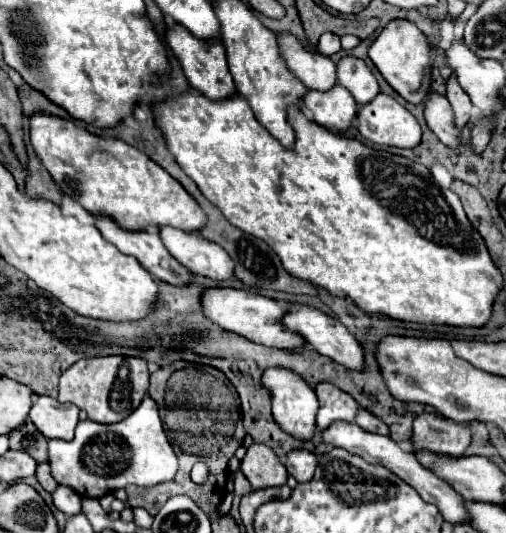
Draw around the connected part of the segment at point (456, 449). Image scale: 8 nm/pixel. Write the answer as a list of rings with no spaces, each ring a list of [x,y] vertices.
[[[438,412],[420,414],[414,420],[412,448],[462,456],[470,444],[470,422],[454,422]]]

